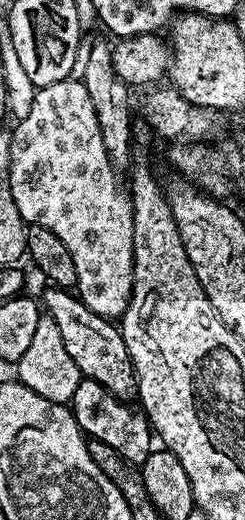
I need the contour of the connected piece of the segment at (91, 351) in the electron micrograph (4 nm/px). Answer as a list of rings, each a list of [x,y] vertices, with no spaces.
[[[64,288],[49,289],[47,317],[54,320],[62,334],[62,344],[84,378],[102,384],[115,398],[128,400],[136,394],[136,373],[119,329],[109,319],[90,312],[75,293]]]

